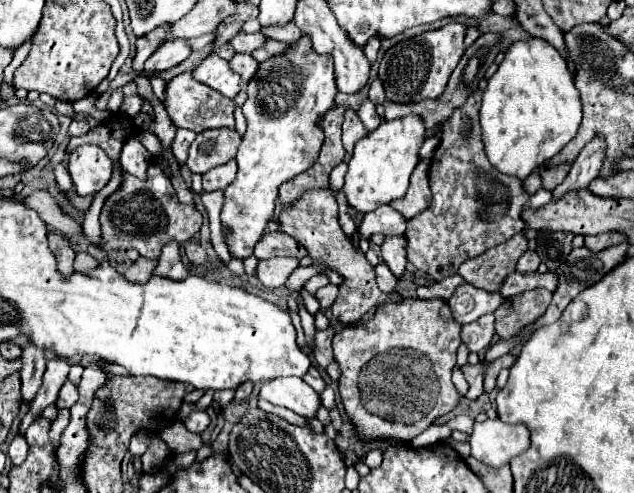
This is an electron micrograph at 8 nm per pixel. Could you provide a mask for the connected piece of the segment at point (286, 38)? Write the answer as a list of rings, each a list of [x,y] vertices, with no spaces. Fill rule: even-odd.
[[[290,21],[288,25],[284,27],[266,27],[262,29],[270,39],[276,39],[276,41],[282,41],[282,43],[294,43],[298,37],[302,37],[302,33],[296,29],[294,21]]]

